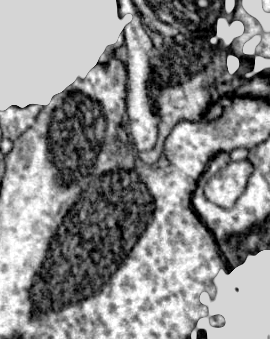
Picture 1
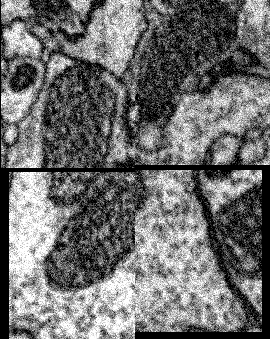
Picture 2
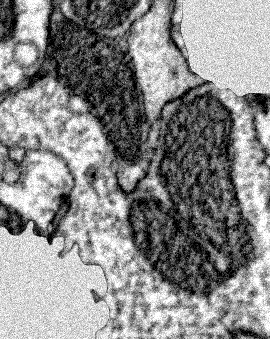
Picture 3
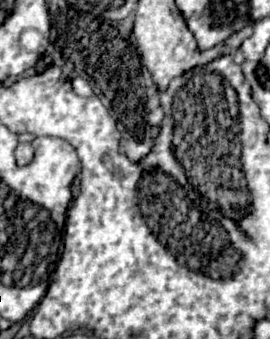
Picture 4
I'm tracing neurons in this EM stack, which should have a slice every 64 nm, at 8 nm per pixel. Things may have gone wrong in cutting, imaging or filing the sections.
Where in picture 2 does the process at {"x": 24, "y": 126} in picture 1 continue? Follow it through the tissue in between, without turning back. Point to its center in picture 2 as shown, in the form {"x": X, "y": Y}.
{"x": 25, "y": 80}

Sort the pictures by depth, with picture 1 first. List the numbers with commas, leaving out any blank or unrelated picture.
1, 2, 4, 3

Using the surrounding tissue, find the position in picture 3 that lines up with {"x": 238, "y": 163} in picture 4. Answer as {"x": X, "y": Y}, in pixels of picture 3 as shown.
{"x": 228, "y": 184}

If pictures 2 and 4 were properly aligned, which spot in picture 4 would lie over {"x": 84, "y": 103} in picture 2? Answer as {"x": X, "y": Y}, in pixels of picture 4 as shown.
{"x": 200, "y": 104}

